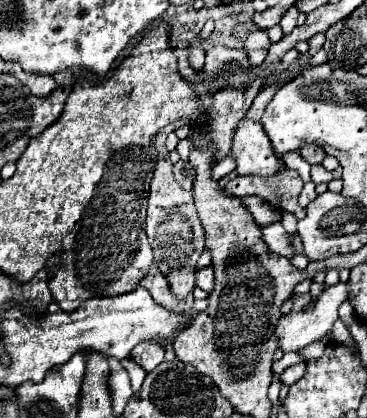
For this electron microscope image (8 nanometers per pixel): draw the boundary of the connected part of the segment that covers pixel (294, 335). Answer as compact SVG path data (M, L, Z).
M348 284L328 286L316 300L312 300L304 312L292 312L278 320L276 338L282 352L302 350L326 336L330 326L338 318L338 306L348 300Z

